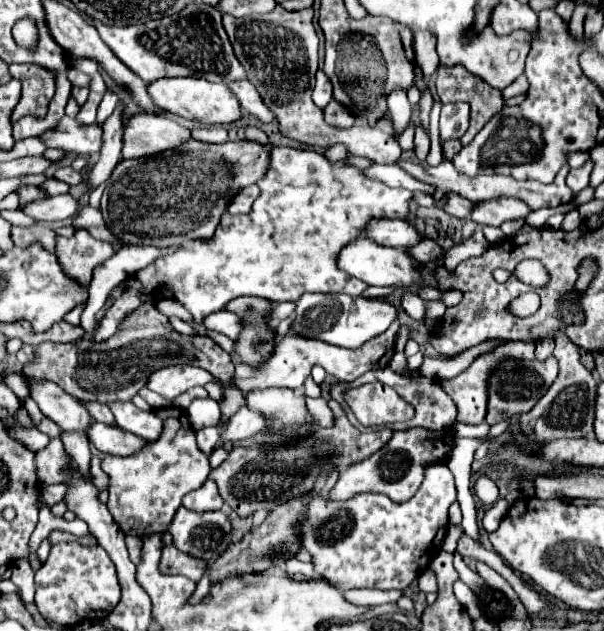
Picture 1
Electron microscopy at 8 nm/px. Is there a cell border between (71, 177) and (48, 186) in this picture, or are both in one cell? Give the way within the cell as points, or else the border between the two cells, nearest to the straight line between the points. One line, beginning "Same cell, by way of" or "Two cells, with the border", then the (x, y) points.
Two cells, with the border (53, 178), (65, 182), (67, 183), (67, 185), (70, 186)

